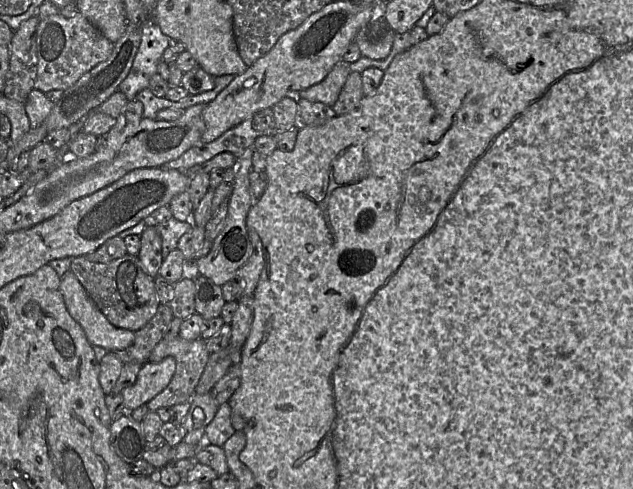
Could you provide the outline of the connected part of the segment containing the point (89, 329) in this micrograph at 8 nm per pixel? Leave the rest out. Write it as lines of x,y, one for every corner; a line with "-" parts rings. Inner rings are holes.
70,270
61,276
60,291
69,314
82,327
92,346
115,352
133,343
135,331
112,325

